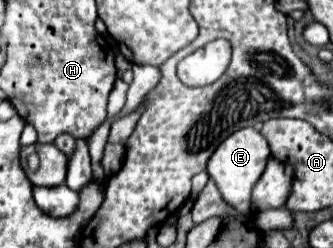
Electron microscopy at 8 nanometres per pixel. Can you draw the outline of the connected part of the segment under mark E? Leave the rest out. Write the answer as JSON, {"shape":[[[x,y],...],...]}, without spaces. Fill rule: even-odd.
{"shape":[[[244,127],[232,133],[228,139],[224,139],[218,149],[212,153],[208,161],[208,175],[210,179],[218,185],[222,199],[238,213],[238,215],[248,215],[250,213],[250,191],[260,179],[266,163],[270,159],[270,149],[266,139],[256,131],[254,127]]]}

